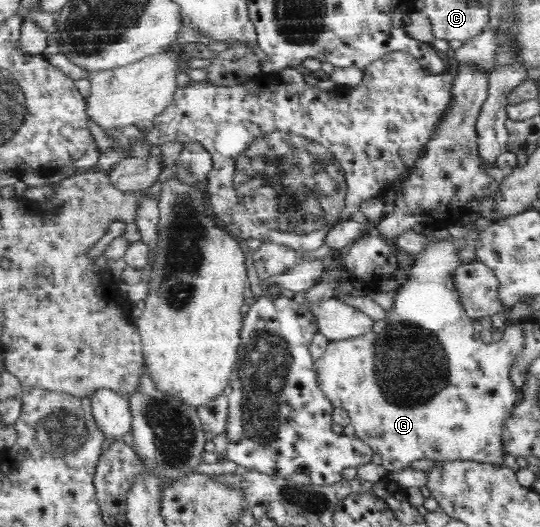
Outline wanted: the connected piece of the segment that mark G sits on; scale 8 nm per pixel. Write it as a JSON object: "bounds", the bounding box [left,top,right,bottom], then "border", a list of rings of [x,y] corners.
{"bounds":[314,230,523,473],"border":[[[442,230],[434,232],[430,238],[426,238],[424,247],[416,255],[415,265],[409,271],[409,279],[398,289],[393,308],[386,312],[385,319],[375,322],[375,328],[363,336],[330,341],[325,353],[315,360],[314,368],[317,370],[317,377],[319,378],[319,388],[330,399],[334,407],[341,407],[347,411],[350,423],[355,428],[356,436],[360,441],[371,447],[377,455],[381,455],[382,465],[388,473],[409,469],[419,459],[421,461],[429,459],[438,462],[471,460],[502,465],[503,438],[501,437],[503,431],[505,431],[506,421],[517,407],[517,392],[509,379],[509,370],[512,361],[518,356],[520,349],[523,348],[523,330],[519,326],[507,326],[503,330],[502,340],[493,341],[489,346],[481,340],[474,339],[474,319],[467,314],[461,302],[460,292],[455,284],[455,271],[464,265],[463,261],[461,261],[461,249],[457,247],[457,241],[453,241],[449,234]]]}

